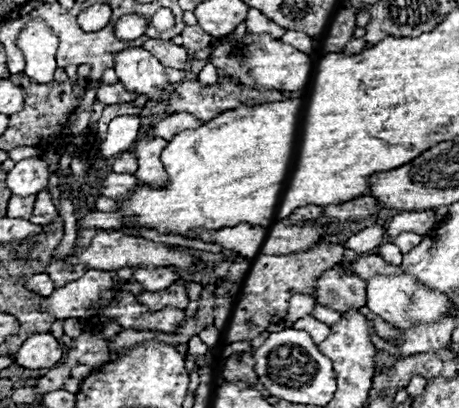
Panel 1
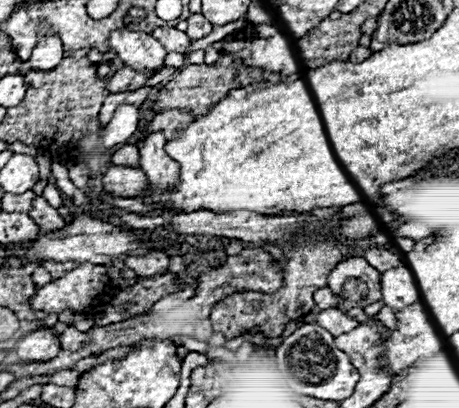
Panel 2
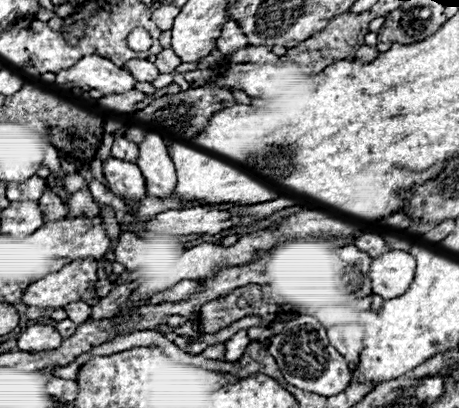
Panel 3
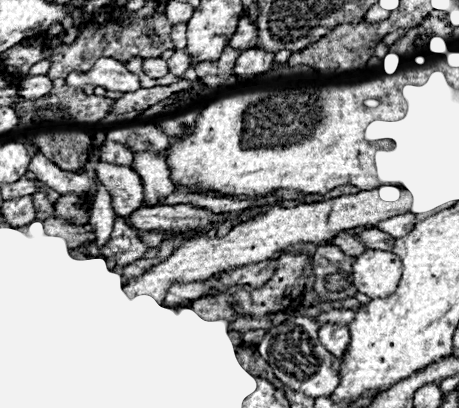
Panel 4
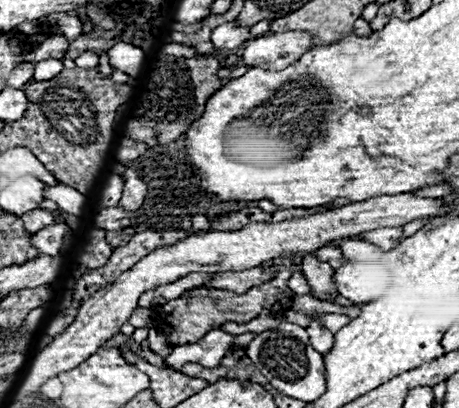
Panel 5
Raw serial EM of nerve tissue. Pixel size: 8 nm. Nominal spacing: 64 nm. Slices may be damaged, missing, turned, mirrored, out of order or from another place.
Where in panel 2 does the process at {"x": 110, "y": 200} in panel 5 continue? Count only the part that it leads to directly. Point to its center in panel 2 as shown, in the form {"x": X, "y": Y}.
{"x": 127, "y": 182}

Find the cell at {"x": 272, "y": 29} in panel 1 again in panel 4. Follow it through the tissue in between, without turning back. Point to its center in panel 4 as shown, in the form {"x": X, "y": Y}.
{"x": 247, "y": 35}

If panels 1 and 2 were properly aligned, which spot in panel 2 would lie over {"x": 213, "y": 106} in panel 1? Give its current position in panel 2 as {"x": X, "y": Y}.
{"x": 212, "y": 94}

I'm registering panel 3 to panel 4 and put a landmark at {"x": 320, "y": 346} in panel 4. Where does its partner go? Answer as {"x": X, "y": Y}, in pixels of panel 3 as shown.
{"x": 327, "y": 344}

